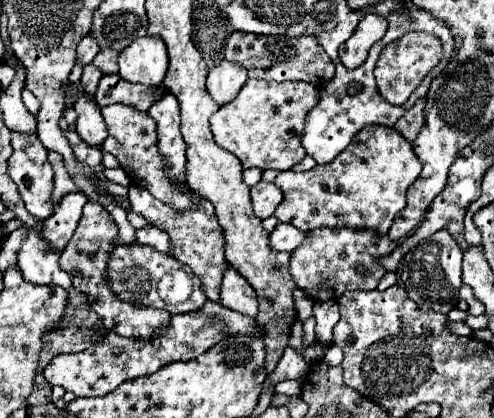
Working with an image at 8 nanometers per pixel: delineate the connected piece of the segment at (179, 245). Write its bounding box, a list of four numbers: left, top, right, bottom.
[129,186,225,302]

